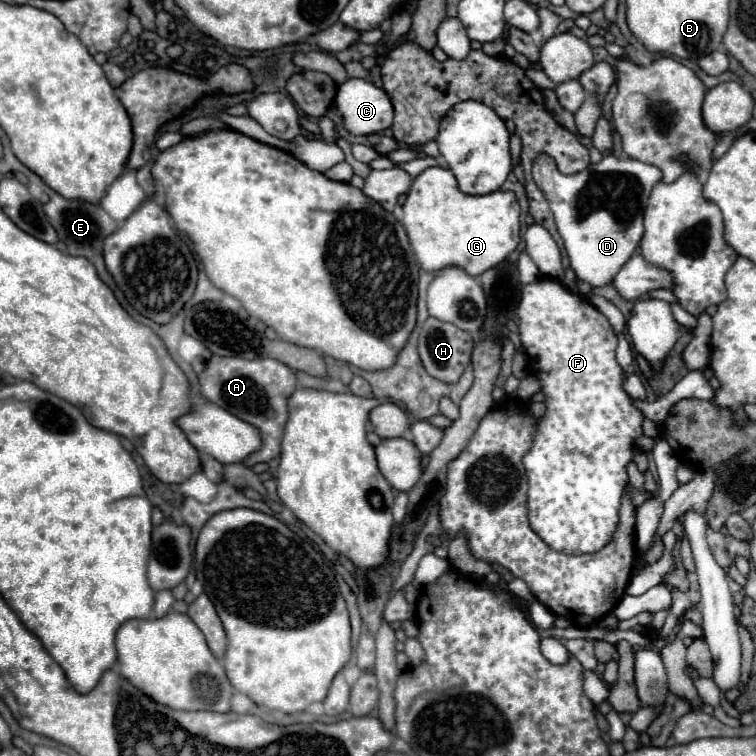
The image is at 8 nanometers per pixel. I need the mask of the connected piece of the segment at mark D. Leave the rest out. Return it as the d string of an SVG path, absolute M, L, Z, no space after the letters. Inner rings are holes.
M540 155L534 161L532 177L550 203L576 277L590 287L610 285L642 239L644 207L652 185L662 179L662 171L638 159L606 155L600 163L588 165L580 173L562 175L550 157Z

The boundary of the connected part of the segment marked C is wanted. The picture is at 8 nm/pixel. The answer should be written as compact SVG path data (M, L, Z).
M348 79L342 83L336 103L352 135L370 135L392 127L394 109L388 95L366 79Z

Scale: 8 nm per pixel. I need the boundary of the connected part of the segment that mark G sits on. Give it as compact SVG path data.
M430 167L424 173L420 173L406 197L404 203L404 227L410 239L410 245L416 253L416 259L424 271L436 273L446 267L460 267L468 275L478 277L484 271L500 265L516 247L518 247L518 223L520 225L520 207L516 195L512 191L492 191L488 195L466 195L458 189L458 181L450 169L442 167Z

